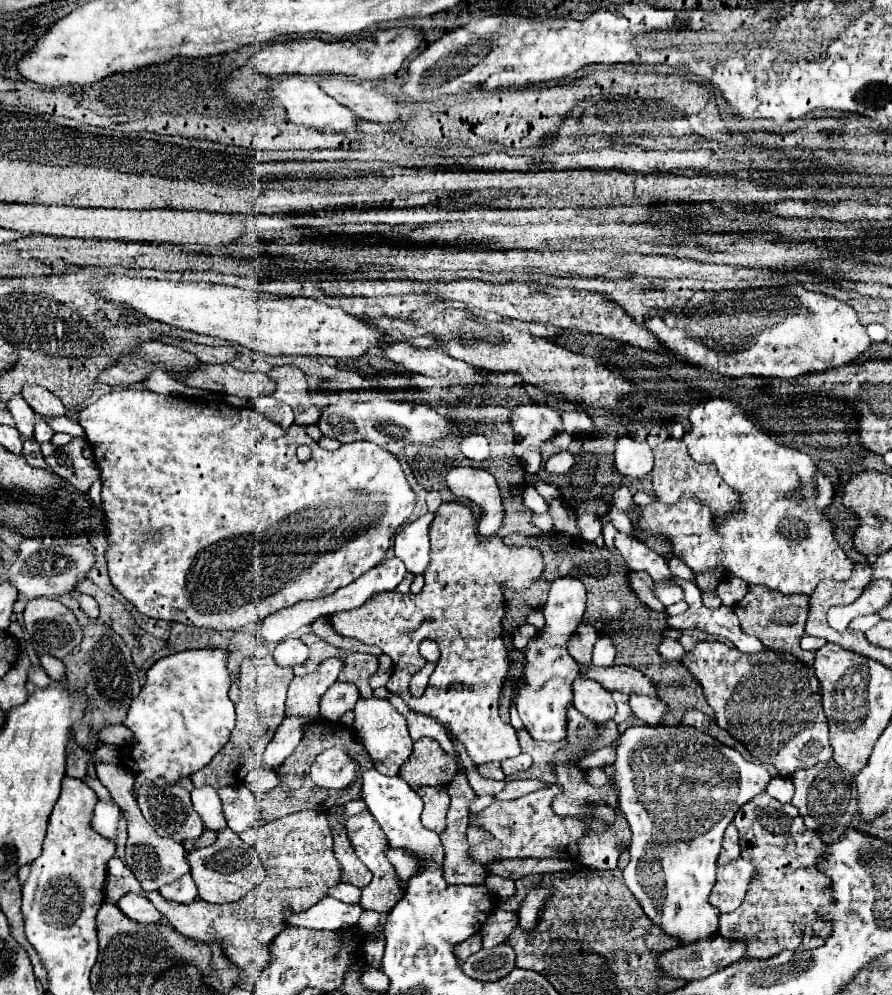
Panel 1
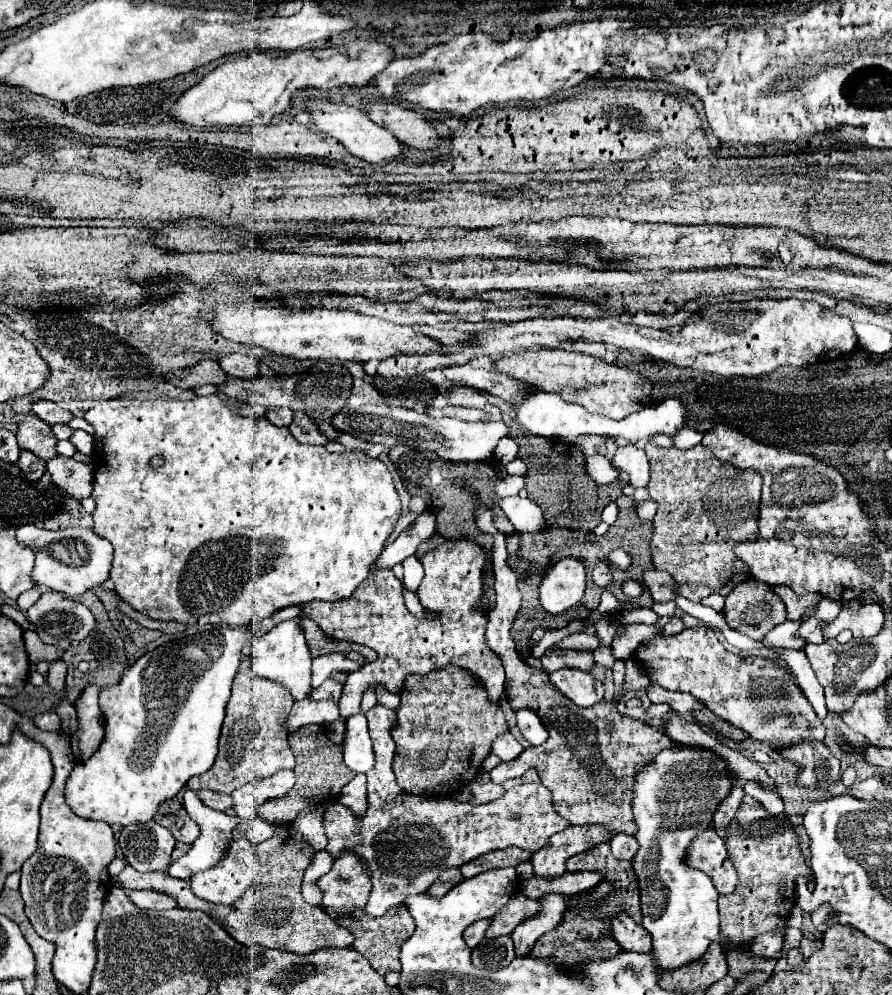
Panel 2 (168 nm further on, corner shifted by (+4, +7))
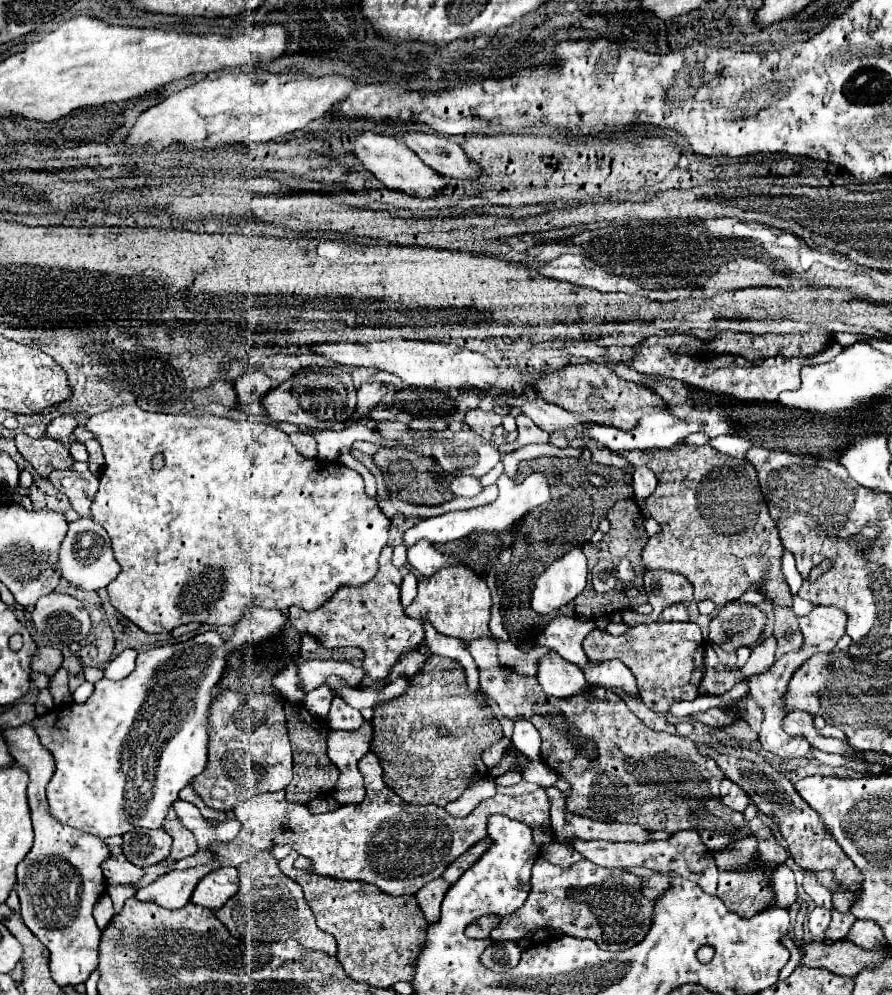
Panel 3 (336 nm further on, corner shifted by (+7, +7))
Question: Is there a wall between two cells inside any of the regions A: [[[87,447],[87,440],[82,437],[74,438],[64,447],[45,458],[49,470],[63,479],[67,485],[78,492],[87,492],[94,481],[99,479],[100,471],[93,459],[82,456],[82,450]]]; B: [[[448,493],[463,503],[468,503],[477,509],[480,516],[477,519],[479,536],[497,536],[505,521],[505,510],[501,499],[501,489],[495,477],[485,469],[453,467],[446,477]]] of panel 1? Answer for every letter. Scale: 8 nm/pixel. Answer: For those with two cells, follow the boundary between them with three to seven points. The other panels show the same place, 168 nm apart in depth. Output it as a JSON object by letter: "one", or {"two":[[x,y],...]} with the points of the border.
{"A":"one","B":"one"}

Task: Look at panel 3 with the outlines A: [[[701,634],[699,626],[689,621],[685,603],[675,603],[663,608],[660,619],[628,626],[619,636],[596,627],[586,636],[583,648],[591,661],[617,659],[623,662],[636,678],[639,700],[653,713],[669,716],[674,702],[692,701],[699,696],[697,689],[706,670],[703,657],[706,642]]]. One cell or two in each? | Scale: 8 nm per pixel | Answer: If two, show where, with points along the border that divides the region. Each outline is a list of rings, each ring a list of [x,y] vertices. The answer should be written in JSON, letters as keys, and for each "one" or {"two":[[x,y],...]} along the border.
{"A":{"two":[[659,619],[665,621],[688,621]]}}

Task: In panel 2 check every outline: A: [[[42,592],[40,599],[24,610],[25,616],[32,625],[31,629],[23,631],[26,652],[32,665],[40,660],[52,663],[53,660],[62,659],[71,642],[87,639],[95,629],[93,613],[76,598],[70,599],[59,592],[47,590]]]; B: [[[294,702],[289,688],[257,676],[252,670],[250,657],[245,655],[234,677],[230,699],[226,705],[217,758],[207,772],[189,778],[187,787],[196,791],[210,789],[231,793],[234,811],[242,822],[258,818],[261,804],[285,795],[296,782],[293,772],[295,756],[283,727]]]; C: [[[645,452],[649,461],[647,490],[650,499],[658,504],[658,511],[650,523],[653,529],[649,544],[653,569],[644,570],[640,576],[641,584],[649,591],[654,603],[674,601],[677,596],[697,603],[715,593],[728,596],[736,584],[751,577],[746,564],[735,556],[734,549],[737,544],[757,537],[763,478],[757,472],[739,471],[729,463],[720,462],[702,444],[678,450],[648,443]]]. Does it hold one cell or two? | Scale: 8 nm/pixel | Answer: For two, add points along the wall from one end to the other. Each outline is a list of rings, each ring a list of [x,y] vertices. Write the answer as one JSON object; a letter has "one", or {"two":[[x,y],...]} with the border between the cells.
{"A":{"two":[[32,628],[44,643],[64,651]]},"B":{"two":[[292,769],[279,769],[266,777],[248,781],[230,792]]},"C":{"two":[[653,569],[663,570],[670,576],[674,581],[672,589],[677,595]]}}

